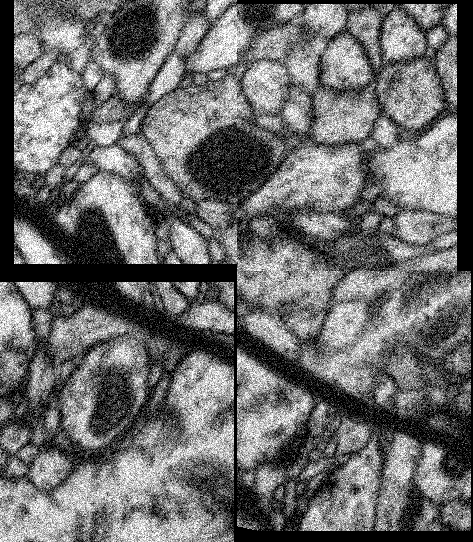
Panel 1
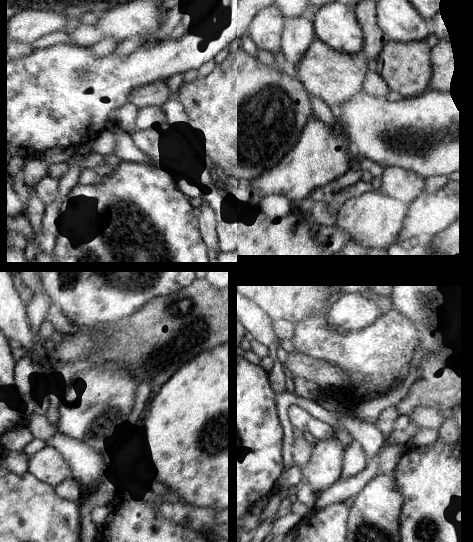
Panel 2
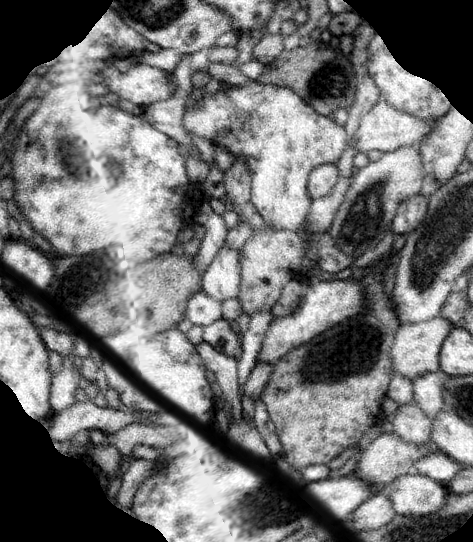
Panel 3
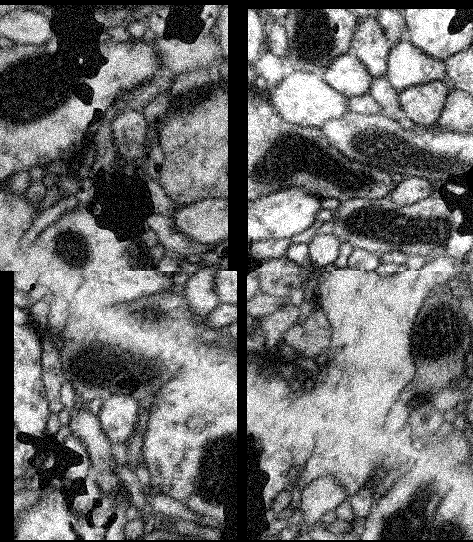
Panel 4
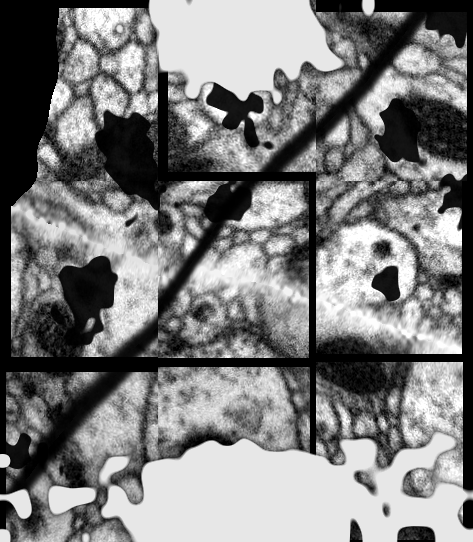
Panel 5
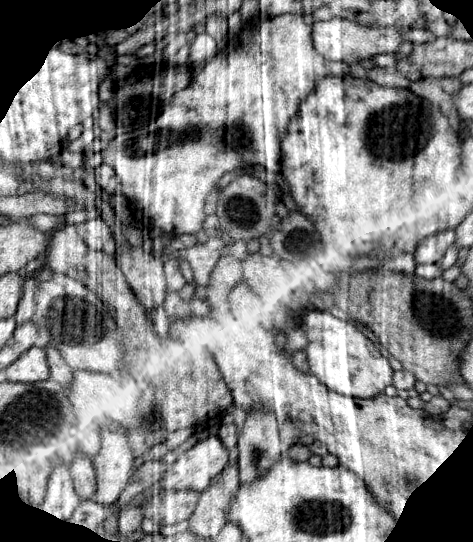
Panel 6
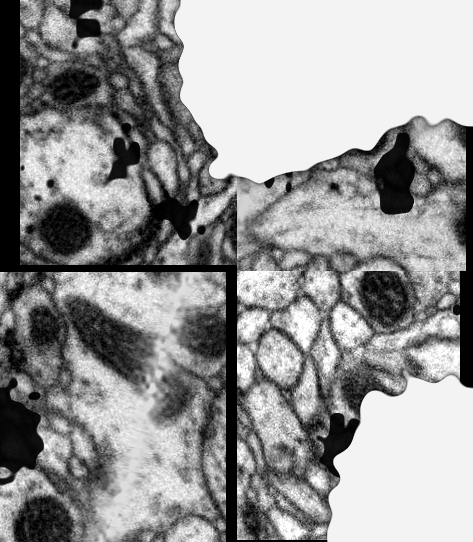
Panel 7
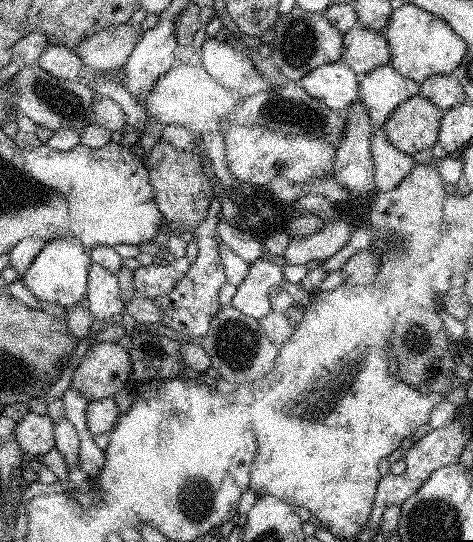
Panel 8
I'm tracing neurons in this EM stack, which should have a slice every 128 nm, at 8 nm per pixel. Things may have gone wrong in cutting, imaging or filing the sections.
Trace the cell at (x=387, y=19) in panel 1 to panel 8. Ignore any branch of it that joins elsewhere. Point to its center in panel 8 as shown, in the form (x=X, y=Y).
(x=381, y=91)

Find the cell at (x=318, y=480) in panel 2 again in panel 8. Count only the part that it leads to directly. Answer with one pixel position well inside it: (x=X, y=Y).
(x=272, y=535)

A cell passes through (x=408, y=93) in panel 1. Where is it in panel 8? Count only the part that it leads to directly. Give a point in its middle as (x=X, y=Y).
(x=415, y=127)

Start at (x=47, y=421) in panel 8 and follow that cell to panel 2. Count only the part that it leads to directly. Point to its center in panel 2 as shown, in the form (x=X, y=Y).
(x=48, y=464)

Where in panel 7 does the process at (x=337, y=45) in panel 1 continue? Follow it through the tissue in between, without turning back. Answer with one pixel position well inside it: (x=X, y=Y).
(x=348, y=329)

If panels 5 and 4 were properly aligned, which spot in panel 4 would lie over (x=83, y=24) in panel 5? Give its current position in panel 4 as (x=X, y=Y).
(x=460, y=43)

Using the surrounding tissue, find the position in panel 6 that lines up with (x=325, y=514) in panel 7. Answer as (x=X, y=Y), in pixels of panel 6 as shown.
(x=109, y=203)

